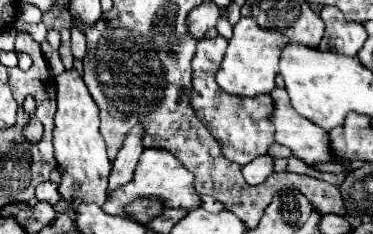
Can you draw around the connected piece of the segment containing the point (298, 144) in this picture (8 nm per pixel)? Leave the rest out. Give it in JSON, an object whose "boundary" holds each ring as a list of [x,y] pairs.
{"boundary":[[[273,88],[273,114],[271,122],[275,126],[275,142],[291,148],[293,156],[301,158],[307,164],[331,162],[329,138],[323,128],[299,116],[291,104],[285,88]]]}

